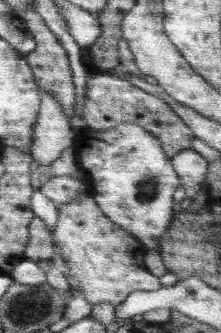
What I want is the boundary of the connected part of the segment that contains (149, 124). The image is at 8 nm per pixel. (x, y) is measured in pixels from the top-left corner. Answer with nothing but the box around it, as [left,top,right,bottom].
[83,72,194,159]

